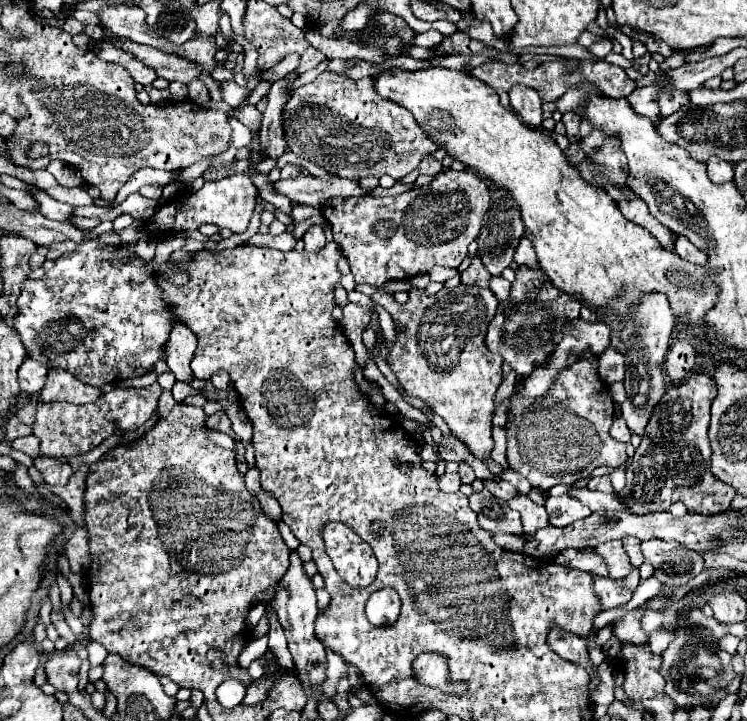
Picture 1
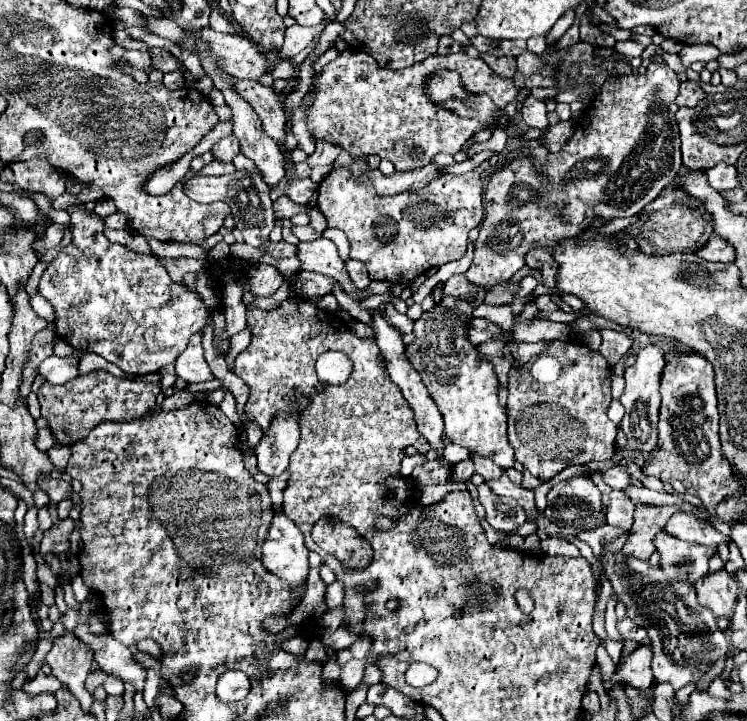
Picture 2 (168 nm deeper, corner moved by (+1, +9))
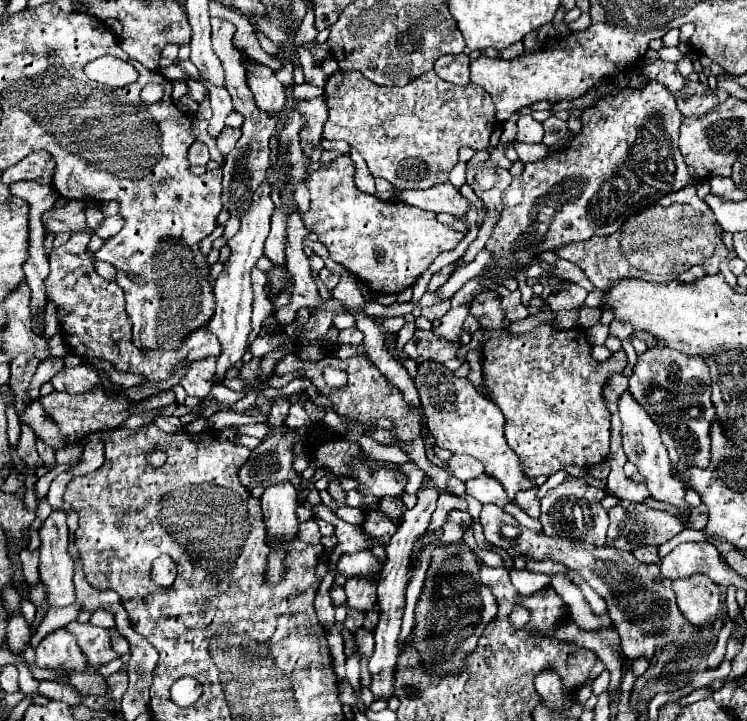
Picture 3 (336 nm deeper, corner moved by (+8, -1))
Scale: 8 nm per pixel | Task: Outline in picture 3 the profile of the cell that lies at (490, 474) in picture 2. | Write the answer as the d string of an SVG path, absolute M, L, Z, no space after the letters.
M451 456L447 460L447 466L453 472L453 476L463 482L469 478L475 478L477 474L483 474L481 462L477 462L473 456Z

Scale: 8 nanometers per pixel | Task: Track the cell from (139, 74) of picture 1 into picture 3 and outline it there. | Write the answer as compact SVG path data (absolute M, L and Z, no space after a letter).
M187 80L189 84L189 98L195 102L201 102L206 96L209 96L208 89L199 82L199 80Z

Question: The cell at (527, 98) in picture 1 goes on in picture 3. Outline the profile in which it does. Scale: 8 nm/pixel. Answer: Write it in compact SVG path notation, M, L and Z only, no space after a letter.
M521 116L517 120L517 142L539 144L543 140L543 126L533 116Z

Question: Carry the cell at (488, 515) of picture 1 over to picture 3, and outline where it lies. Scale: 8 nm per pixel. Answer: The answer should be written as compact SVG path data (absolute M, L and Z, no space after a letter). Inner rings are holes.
M485 504L481 510L481 526L485 538L507 550L511 558L523 556L525 560L553 560L561 562L567 568L579 572L585 582L607 602L607 612L609 618L619 632L621 638L621 648L627 658L651 658L657 646L665 646L669 642L679 642L685 644L691 636L699 632L699 628L691 626L681 618L675 602L675 594L671 590L671 582L663 582L659 574L657 564L643 564L633 558L631 552L617 550L617 548L595 548L589 544L575 544L565 538L549 538L543 532L535 532L531 528L521 526L513 516L505 514L499 506L495 504ZM503 526L515 526L517 528L517 538L507 540L503 538ZM635 566L635 572L633 572Z

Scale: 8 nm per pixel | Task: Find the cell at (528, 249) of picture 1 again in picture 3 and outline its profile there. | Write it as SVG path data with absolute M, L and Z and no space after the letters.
M569 284L567 290L557 292L557 294L551 294L547 300L541 300L541 298L533 296L533 298L529 300L529 306L547 304L551 310L577 310L577 308L583 308L585 298L587 298L587 292L585 292L581 286Z

